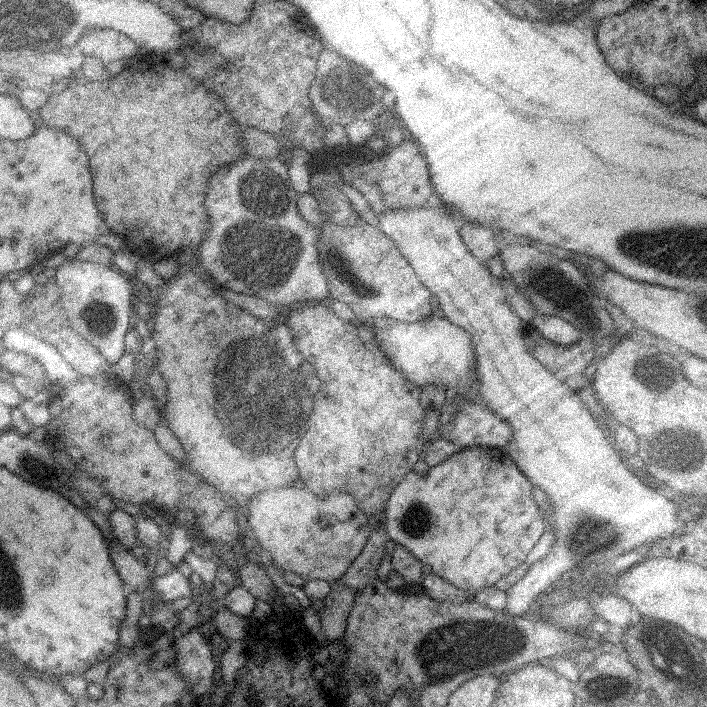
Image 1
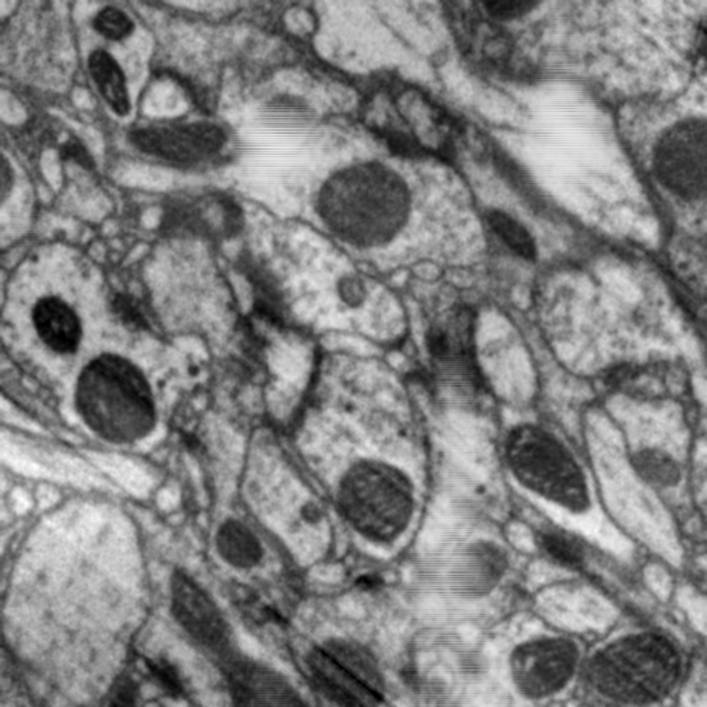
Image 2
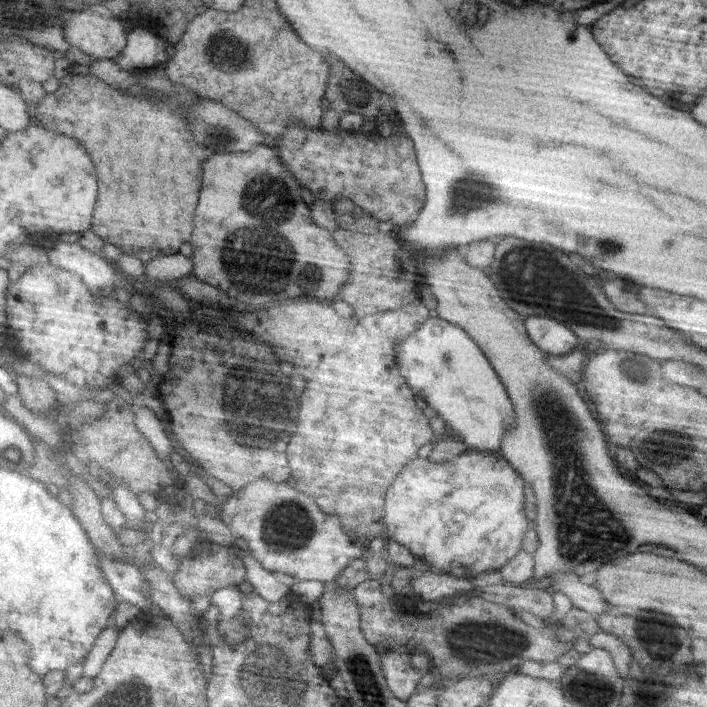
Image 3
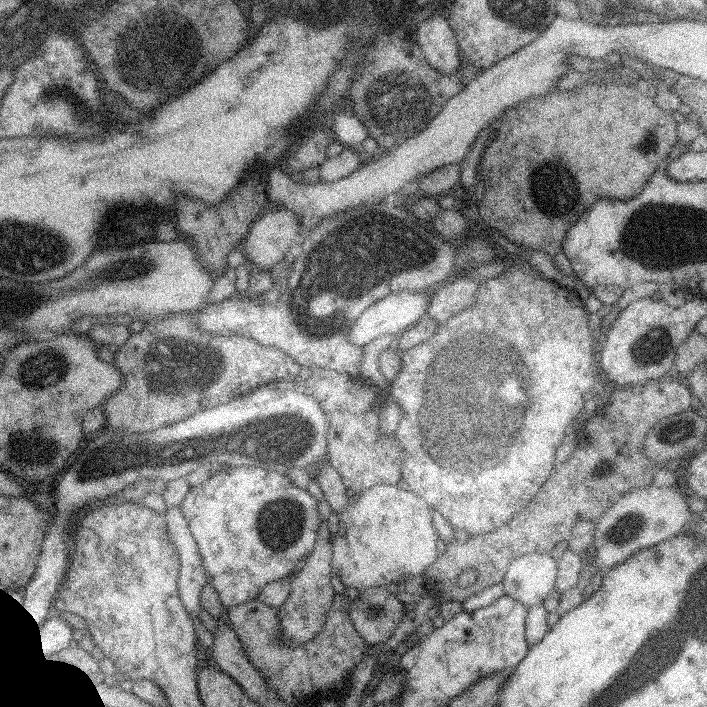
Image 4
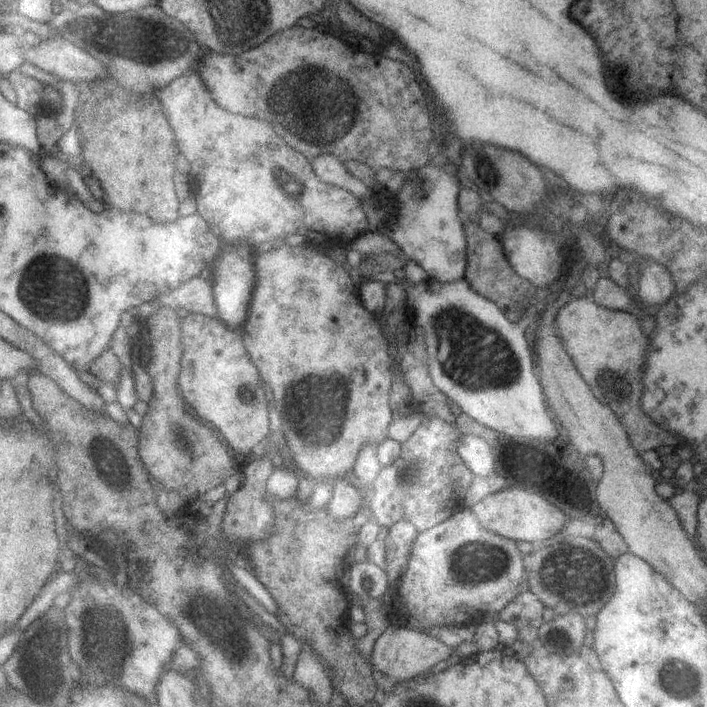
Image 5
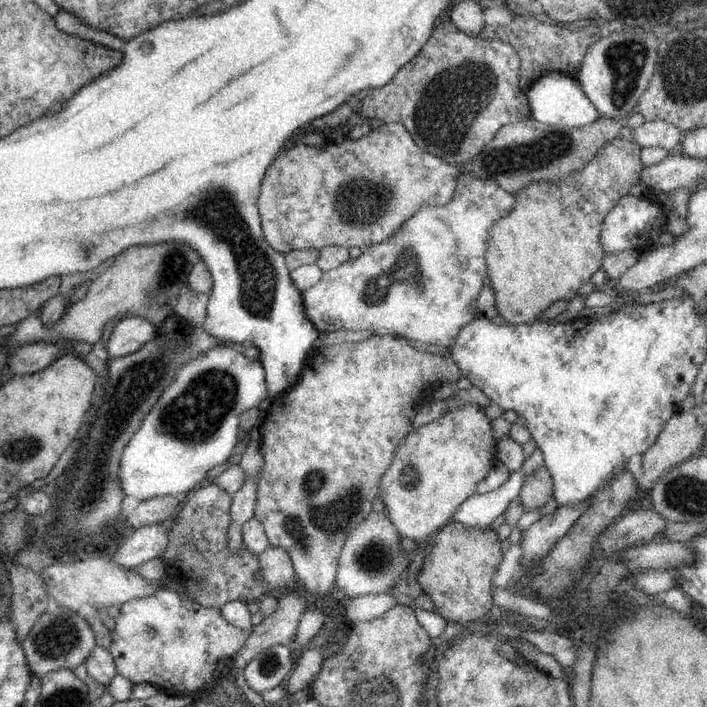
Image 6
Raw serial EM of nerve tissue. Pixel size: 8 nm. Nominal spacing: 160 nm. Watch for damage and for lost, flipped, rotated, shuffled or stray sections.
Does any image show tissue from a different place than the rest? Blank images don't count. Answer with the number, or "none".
none

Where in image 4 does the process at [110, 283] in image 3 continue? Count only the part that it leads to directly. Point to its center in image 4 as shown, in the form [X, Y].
[640, 344]

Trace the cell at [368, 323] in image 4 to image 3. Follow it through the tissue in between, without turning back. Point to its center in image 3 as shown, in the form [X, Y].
[440, 362]

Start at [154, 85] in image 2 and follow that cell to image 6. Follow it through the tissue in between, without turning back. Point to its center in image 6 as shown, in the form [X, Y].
[553, 100]

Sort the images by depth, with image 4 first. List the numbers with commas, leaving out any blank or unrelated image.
4, 1, 3, 6, 5, 2

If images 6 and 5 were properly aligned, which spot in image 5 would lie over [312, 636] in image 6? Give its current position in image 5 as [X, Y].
[323, 548]

